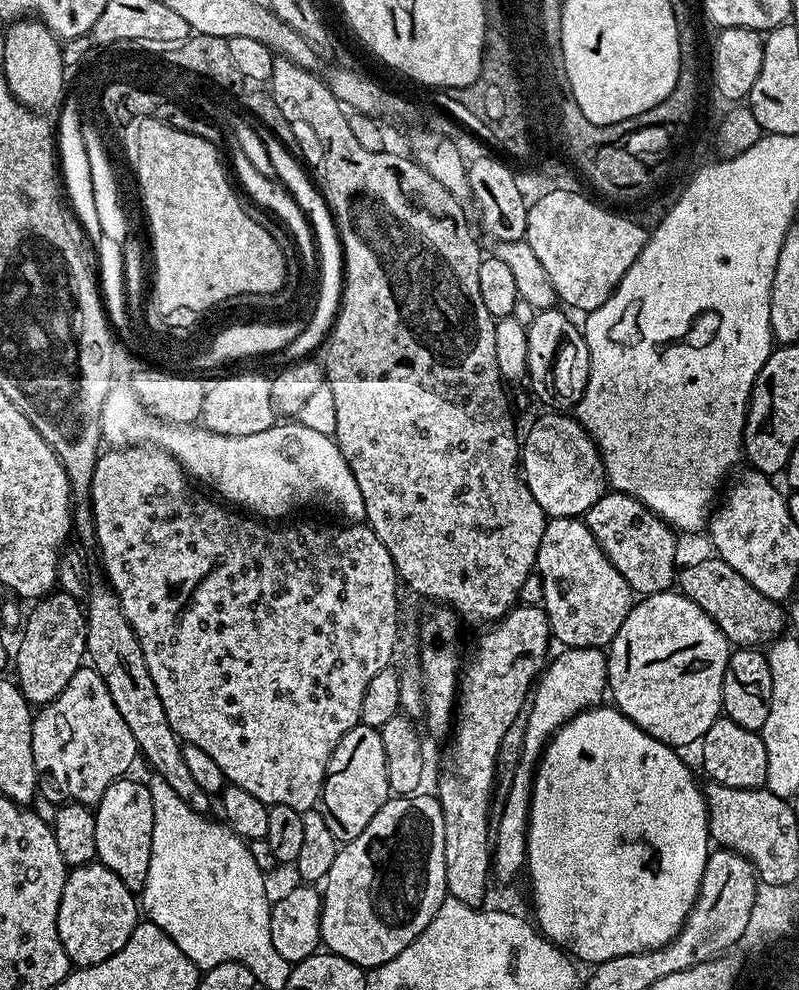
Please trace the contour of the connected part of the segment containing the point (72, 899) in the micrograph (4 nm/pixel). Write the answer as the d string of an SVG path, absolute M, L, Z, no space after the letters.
M93 862L73 868L65 875L62 902L58 906L58 938L73 965L89 968L118 954L118 950L126 946L126 938L130 938L136 923L137 897L114 870Z

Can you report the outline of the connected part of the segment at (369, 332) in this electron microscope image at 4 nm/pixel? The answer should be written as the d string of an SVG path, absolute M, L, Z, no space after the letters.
M276 56L272 61L270 93L284 115L300 119L312 131L320 147L314 180L332 212L336 231L339 232L340 247L343 248L342 295L334 323L326 336L328 349L322 357L324 379L330 386L330 394L334 394L334 415L337 418L334 439L352 471L358 490L362 492L366 523L374 530L374 534L378 534L382 546L390 550L390 558L403 587L405 584L420 596L440 600L436 602L443 602L461 617L495 622L502 619L511 608L517 607L522 582L533 575L538 558L538 542L542 542L546 517L542 506L534 502L534 494L530 494L522 479L522 440L518 432L516 436L512 408L504 393L506 384L498 370L498 350L494 350L496 320L490 310L486 310L482 303L482 290L478 290L478 266L482 259L480 244L468 225L468 216L460 206L461 201L450 194L422 165L416 163L411 155L399 156L391 150L366 150L357 142L350 130L345 105L329 90L327 79L320 77L319 80L316 74L309 68L290 62L285 56Z

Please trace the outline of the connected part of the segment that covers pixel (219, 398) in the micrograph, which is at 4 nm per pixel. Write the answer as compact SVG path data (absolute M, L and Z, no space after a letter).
M240 372L237 376L220 376L217 380L207 381L199 423L214 434L262 434L262 430L272 427L277 420L278 415L271 404L271 379L268 376L259 376L256 372Z

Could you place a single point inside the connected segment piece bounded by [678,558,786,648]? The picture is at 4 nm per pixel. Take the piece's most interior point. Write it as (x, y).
(747, 618)

